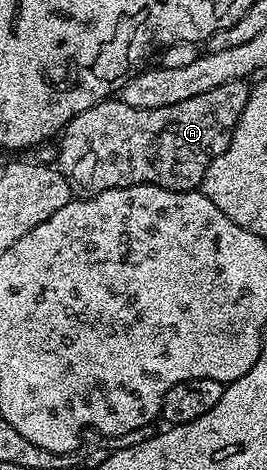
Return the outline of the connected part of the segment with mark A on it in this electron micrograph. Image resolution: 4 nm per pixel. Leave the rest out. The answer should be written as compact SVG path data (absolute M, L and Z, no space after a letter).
M236 80L234 82L228 82L216 90L208 90L208 94L196 94L196 98L188 98L188 102L176 102L176 106L156 106L152 110L140 110L136 106L128 106L121 98L102 100L96 106L84 110L84 114L76 114L76 118L72 118L72 122L68 122L65 128L62 129L60 139L56 144L56 167L59 172L64 174L71 193L78 198L95 196L104 190L116 190L117 188L140 186L141 184L155 184L173 192L193 192L201 189L202 179L208 170L208 166L220 154L224 154L224 150L228 150L228 142L232 142L234 128L237 126L240 114L248 102L250 90L251 85L246 80Z

